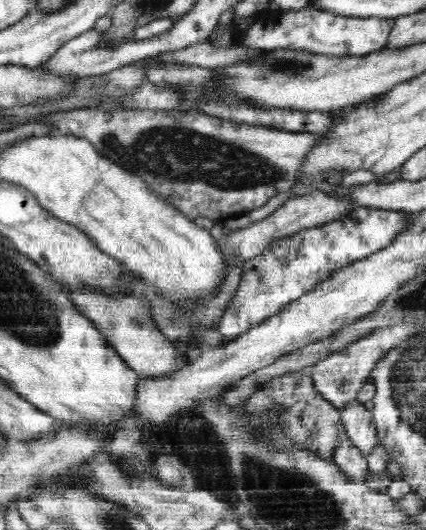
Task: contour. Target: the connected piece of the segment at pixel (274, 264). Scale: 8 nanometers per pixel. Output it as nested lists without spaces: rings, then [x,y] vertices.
[[[356,206],[348,216],[339,220],[275,238],[260,255],[243,263],[238,289],[224,308],[222,317],[217,321],[217,332],[222,337],[233,339],[257,323],[281,312],[288,303],[314,289],[314,286],[321,281],[326,281],[326,278],[337,269],[384,249],[402,233],[402,229],[406,229],[405,217],[406,214],[394,210]]]

